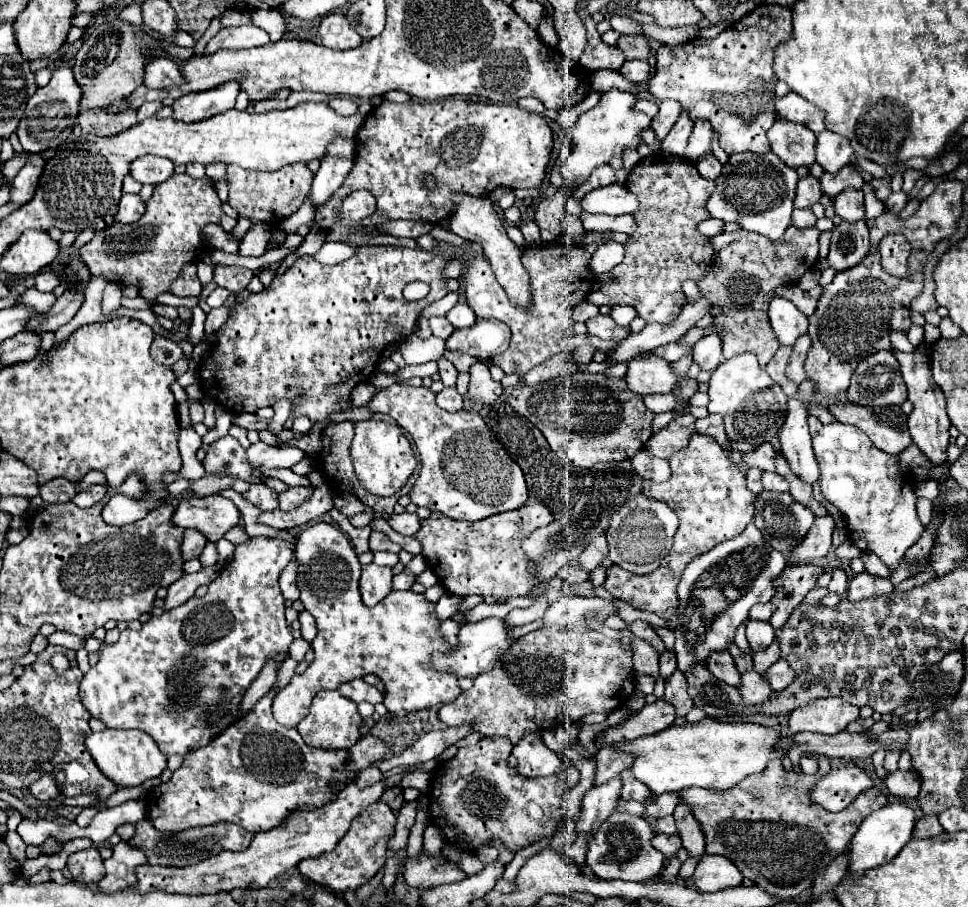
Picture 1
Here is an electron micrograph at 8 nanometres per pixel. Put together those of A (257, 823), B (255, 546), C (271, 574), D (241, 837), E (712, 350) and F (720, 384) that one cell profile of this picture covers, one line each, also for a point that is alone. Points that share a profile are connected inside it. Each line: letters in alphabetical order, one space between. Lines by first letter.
A
B C
D
E
F

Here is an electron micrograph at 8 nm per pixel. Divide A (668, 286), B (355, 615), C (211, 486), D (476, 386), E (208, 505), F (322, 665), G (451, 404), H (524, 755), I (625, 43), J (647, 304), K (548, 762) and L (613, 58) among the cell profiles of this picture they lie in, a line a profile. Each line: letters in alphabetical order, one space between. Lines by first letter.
A J
B F
C
D
E
G
H K
I
L

